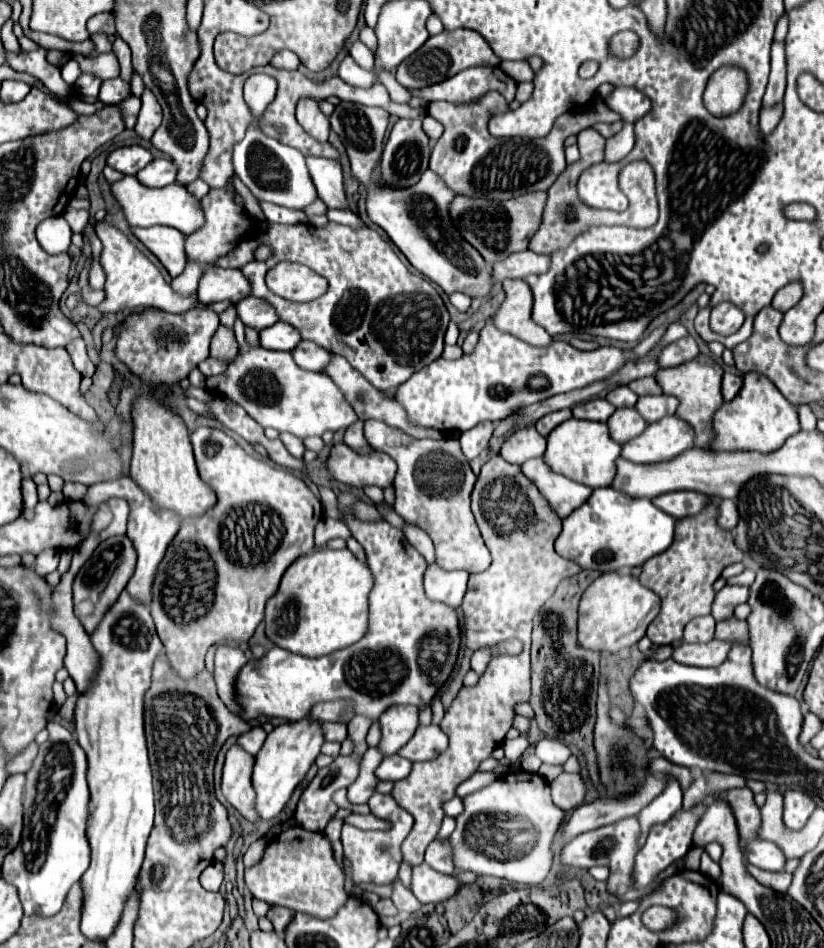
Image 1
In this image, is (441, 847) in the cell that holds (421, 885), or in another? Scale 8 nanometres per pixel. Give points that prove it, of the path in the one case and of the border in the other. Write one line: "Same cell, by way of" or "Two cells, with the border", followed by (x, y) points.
Two cells, with the border (424, 863), (426, 863), (430, 868), (433, 868), (433, 871), (439, 872), (441, 875), (454, 875)

